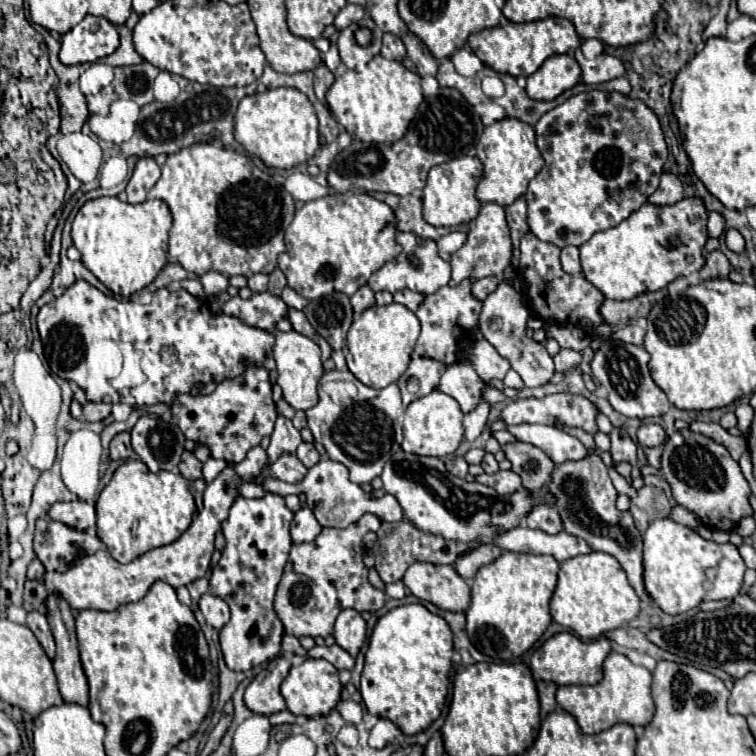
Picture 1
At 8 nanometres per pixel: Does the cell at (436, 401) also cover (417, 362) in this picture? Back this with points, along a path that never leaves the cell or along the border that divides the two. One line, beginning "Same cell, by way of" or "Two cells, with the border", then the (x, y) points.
Two cells, with the border (405, 406), (438, 388)

